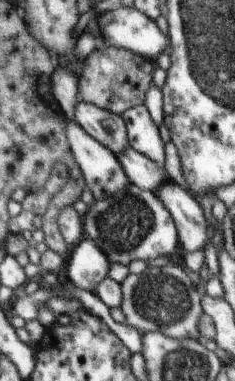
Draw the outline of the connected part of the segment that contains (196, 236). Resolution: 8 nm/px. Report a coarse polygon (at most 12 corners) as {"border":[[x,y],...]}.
{"border":[[172,180],[154,192],[172,215],[182,248],[204,251],[200,204]]}

